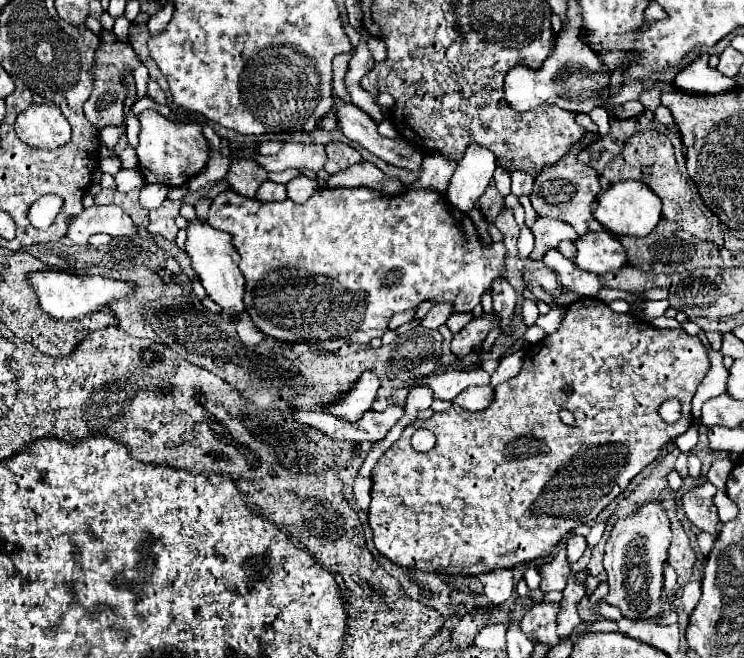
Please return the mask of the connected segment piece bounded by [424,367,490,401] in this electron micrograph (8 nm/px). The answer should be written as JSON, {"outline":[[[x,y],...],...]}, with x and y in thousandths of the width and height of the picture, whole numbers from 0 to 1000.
{"outline":[[[648,558],[634,564],[602,564],[591,573],[570,576],[573,585],[581,588],[583,606],[602,606],[608,609],[618,594],[624,594],[632,585],[659,585],[659,567],[653,567]]]}

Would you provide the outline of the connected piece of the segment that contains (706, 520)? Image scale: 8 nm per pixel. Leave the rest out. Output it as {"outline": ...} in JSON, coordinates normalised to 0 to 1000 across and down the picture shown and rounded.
{"outline":[[[946,731],[946,734],[919,746],[917,771],[919,771],[922,786],[941,807],[952,807],[957,813],[965,813],[968,789],[965,789],[965,774],[957,761],[960,752],[962,752],[962,740],[954,731]]]}

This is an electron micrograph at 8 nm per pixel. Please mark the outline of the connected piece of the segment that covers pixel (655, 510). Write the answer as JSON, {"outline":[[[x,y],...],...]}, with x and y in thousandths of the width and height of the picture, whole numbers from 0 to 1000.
{"outline":[[[871,761],[844,789],[833,789],[815,822],[812,865],[817,871],[820,901],[815,916],[828,919],[844,941],[876,941],[887,932],[890,904],[890,856],[901,828],[901,792],[884,761]]]}

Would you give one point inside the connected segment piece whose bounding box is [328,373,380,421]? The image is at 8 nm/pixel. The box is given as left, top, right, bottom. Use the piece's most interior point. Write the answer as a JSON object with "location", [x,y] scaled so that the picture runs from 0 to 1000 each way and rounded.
{"location":[483,606]}

